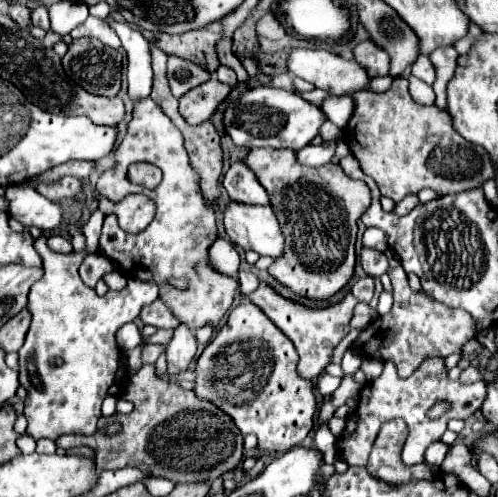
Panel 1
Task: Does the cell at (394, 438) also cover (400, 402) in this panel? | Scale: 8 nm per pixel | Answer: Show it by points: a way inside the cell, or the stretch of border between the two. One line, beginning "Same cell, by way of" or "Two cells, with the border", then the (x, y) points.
Two cells, with the border (371, 453), (382, 425), (392, 419), (401, 417), (406, 422), (408, 428), (407, 441), (404, 443), (401, 452), (401, 460), (404, 464)

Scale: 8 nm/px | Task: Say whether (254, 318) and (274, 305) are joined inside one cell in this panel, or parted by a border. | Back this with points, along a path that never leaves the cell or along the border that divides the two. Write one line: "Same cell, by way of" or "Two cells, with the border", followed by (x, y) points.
Two cells, with the border (244, 299), (256, 304), (256, 307), (259, 307), (264, 312), (264, 315), (292, 341), (299, 355), (298, 373), (304, 379), (307, 379)

